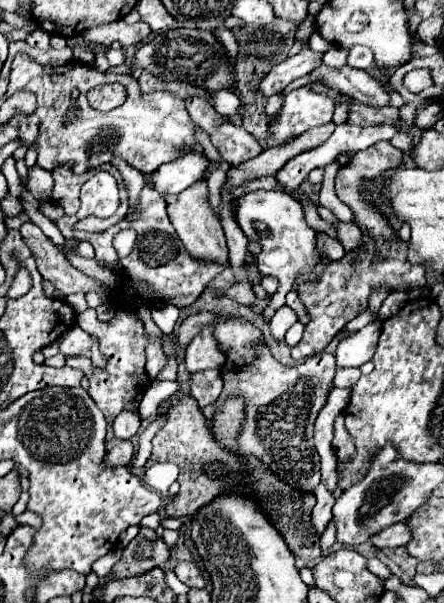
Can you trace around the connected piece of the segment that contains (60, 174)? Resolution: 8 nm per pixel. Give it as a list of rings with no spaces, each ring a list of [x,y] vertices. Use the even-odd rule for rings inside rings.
[[[64,163],[56,169],[52,169],[52,175],[54,175],[54,183],[56,183],[54,191],[52,191],[52,201],[60,203],[68,215],[74,215],[80,207],[78,191],[80,191],[82,183],[94,175],[94,171],[90,169],[84,175],[74,175],[70,171],[70,165]]]

